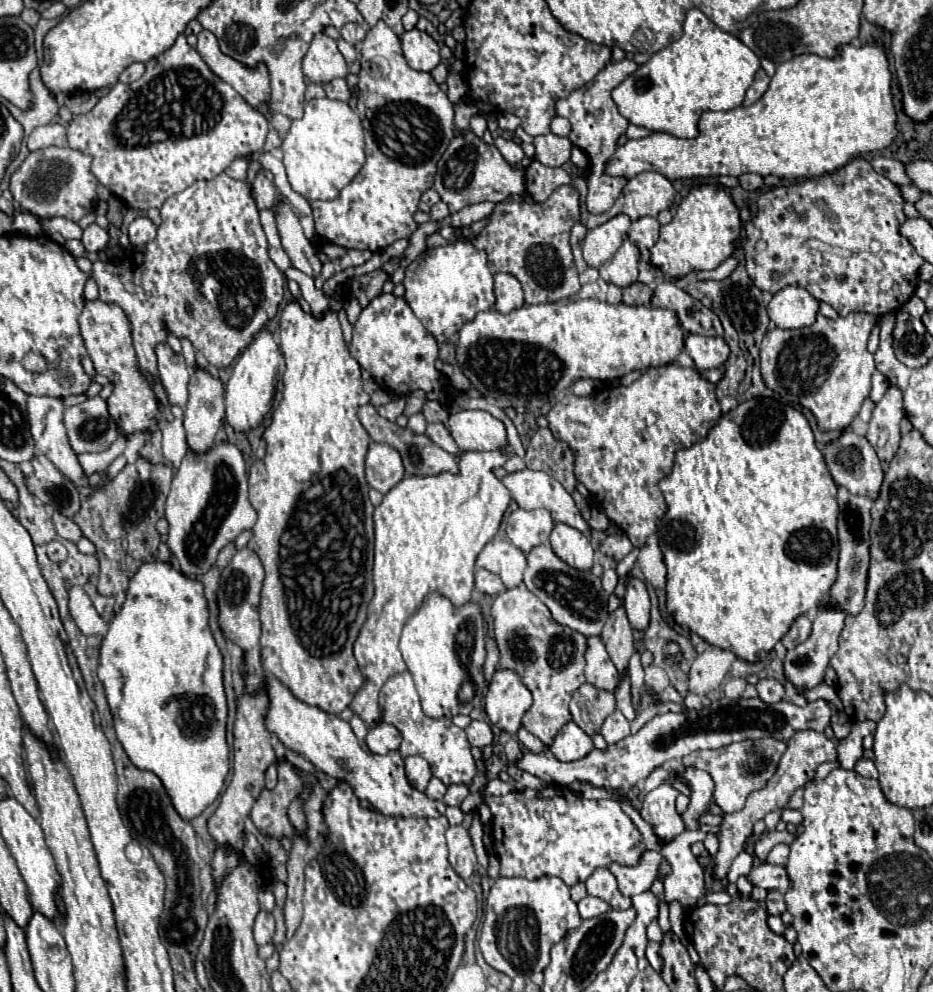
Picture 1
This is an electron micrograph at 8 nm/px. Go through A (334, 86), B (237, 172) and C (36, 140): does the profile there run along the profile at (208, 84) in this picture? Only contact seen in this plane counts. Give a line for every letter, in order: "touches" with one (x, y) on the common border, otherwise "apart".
A: apart
B: touches (232, 162)
C: touches (66, 134)

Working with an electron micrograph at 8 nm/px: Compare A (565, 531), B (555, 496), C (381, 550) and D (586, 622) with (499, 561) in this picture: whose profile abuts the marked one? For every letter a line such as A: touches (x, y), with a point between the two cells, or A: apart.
A: apart
B: apart
C: touches (481, 550)
D: touches (525, 568)

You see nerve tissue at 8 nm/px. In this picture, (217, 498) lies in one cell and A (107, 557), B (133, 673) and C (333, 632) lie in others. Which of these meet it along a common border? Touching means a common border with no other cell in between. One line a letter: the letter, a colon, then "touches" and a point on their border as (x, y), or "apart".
A: touches (167, 494)
B: touches (185, 574)
C: touches (250, 502)

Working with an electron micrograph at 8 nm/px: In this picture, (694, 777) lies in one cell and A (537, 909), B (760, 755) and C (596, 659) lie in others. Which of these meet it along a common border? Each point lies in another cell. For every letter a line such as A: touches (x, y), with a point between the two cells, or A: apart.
A: apart
B: touches (708, 774)
C: apart

